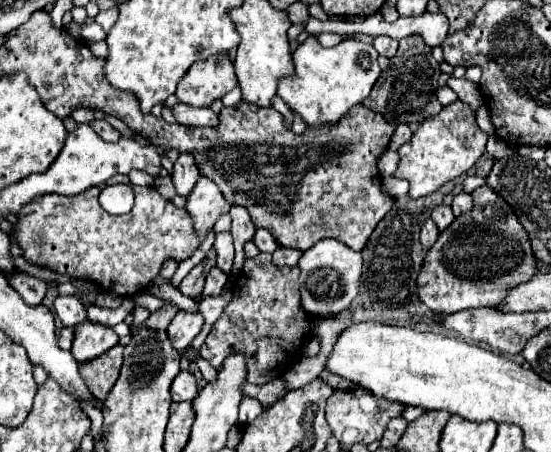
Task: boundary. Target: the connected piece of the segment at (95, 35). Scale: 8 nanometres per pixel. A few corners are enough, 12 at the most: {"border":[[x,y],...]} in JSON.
{"border":[[98,23],[82,29],[84,41],[94,43],[106,37]]}

